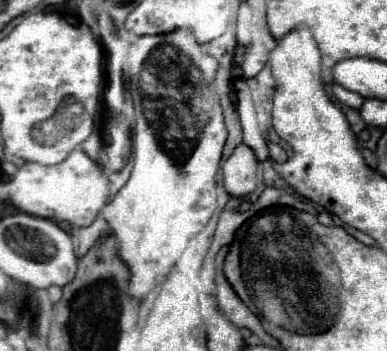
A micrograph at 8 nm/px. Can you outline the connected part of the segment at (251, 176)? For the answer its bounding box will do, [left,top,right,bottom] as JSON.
[223,143,257,197]

